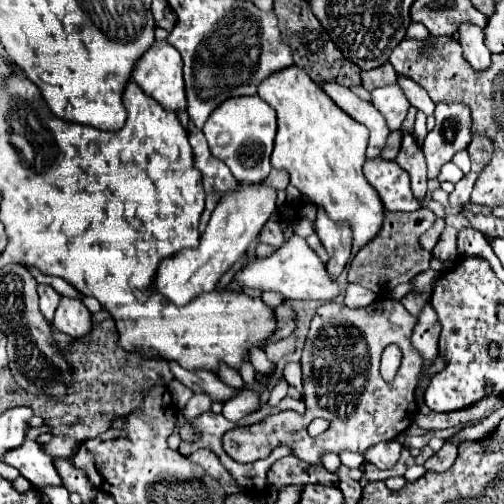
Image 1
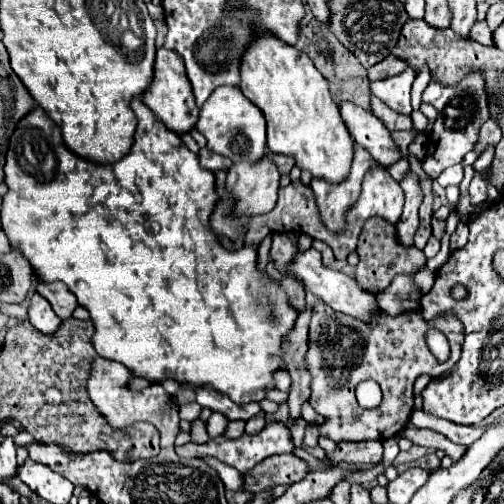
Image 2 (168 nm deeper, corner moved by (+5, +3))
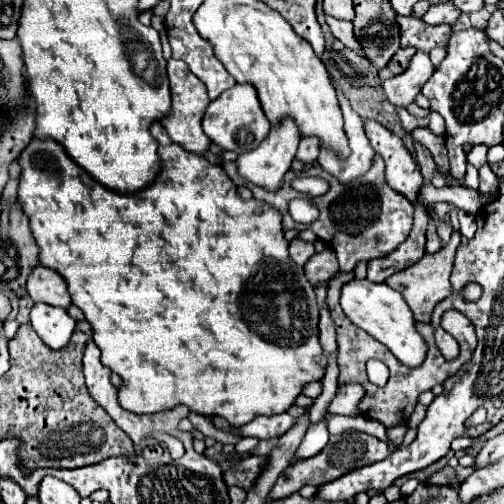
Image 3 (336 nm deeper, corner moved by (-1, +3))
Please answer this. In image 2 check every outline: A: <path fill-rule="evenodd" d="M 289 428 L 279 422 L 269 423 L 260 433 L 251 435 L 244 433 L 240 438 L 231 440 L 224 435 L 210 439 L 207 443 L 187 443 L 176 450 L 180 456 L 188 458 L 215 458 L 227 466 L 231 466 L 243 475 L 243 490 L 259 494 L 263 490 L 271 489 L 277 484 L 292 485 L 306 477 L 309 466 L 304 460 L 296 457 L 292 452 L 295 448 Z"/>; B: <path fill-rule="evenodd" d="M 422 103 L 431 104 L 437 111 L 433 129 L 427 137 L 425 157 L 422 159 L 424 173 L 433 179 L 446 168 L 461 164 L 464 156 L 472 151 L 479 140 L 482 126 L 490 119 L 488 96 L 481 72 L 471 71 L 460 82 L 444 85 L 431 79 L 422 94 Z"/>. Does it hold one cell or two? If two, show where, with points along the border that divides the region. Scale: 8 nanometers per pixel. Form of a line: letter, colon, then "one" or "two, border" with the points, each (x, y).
A: two, border (291, 453), (272, 454), (256, 463), (243, 475)
B: one

